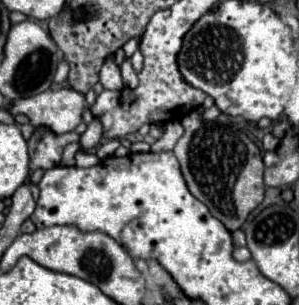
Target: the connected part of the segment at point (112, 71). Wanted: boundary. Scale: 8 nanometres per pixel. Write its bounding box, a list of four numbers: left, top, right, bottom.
[100,56,122,90]

